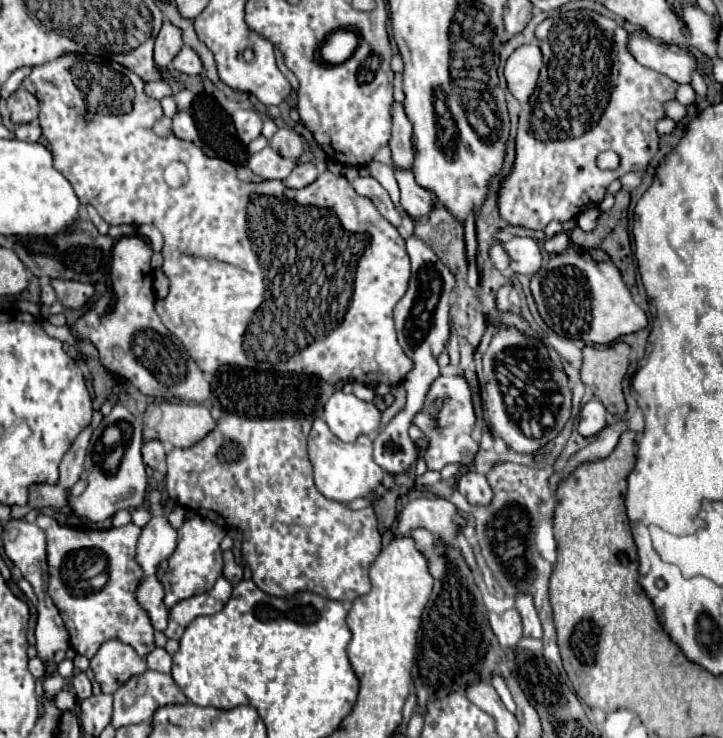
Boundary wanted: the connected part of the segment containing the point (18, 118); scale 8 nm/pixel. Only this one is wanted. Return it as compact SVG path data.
M18 89L8 97L8 109L12 113L12 123L32 123L38 119L38 99L26 89Z

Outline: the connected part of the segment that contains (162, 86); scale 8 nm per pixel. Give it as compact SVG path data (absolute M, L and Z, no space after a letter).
M148 81L144 91L148 97L154 97L154 99L162 99L166 95L172 95L172 87L166 81Z

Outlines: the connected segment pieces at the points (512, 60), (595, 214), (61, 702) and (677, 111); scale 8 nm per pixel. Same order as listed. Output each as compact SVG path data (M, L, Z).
M522 45L508 57L504 77L508 81L510 93L520 103L526 103L528 97L532 95L540 67L542 67L542 53L540 47L536 45Z
M592 207L592 209L584 211L582 215L578 215L578 227L584 229L584 231L592 231L596 221L598 221L598 217L600 217L600 213L602 213L600 207Z
M62 689L56 695L56 701L58 701L58 709L62 709L62 711L68 711L68 709L76 707L76 697L74 697L74 693L70 689Z
M672 99L672 101L664 103L664 113L674 121L682 121L686 115L686 107L682 103L678 103L676 99Z

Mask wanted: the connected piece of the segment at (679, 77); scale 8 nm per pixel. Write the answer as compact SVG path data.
M640 29L630 33L628 49L640 65L668 75L676 83L690 83L690 75L696 69L696 59L686 47L664 45Z

